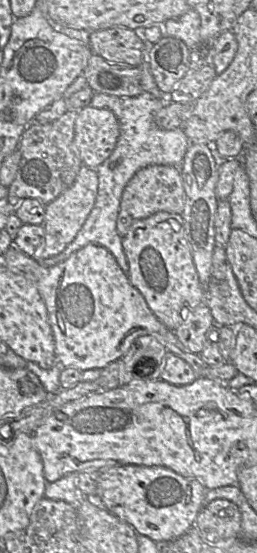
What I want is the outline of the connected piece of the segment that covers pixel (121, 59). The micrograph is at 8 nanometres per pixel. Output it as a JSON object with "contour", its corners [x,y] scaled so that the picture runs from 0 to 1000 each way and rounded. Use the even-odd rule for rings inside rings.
{"contour":[[[436,49],[342,61],[342,76],[362,96],[428,114],[541,121],[572,78],[529,58],[486,49]]]}

